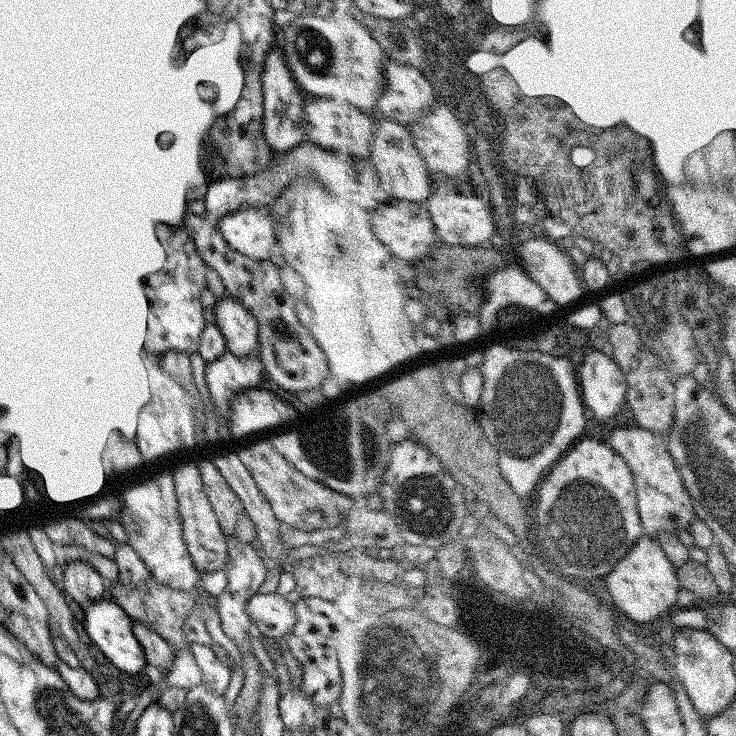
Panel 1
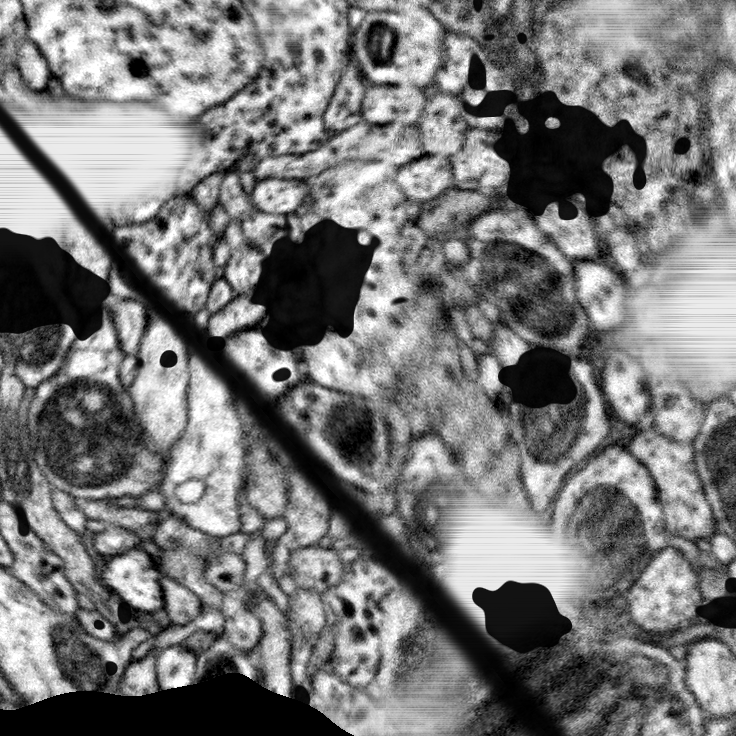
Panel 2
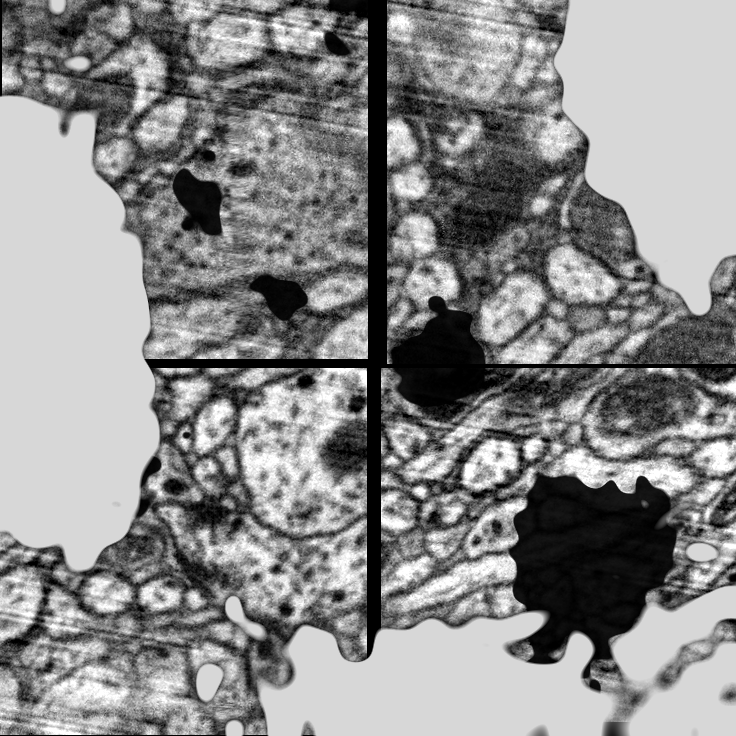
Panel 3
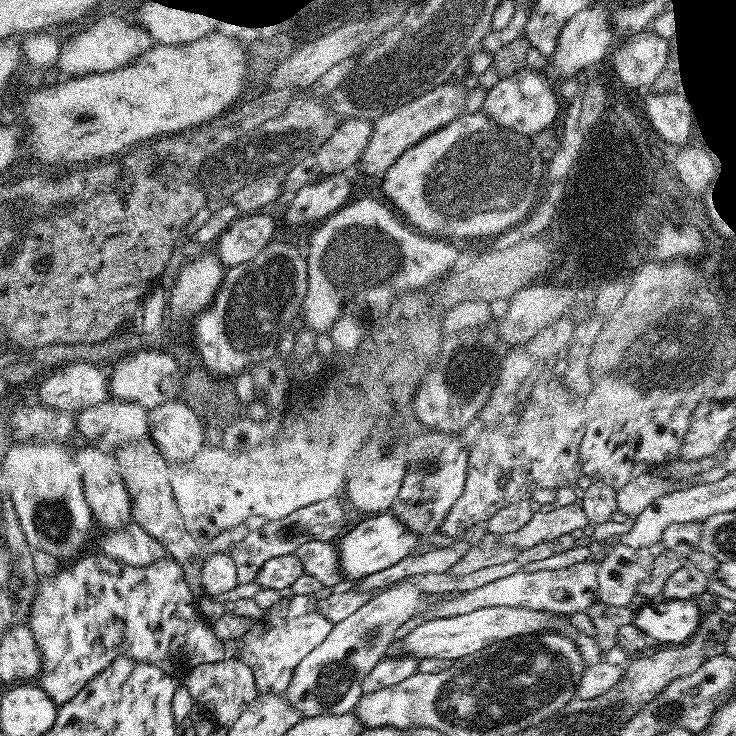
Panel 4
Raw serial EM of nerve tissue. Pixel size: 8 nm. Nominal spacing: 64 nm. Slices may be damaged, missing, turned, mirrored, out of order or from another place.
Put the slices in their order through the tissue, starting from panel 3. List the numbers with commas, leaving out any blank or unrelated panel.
3, 4, 2, 1

